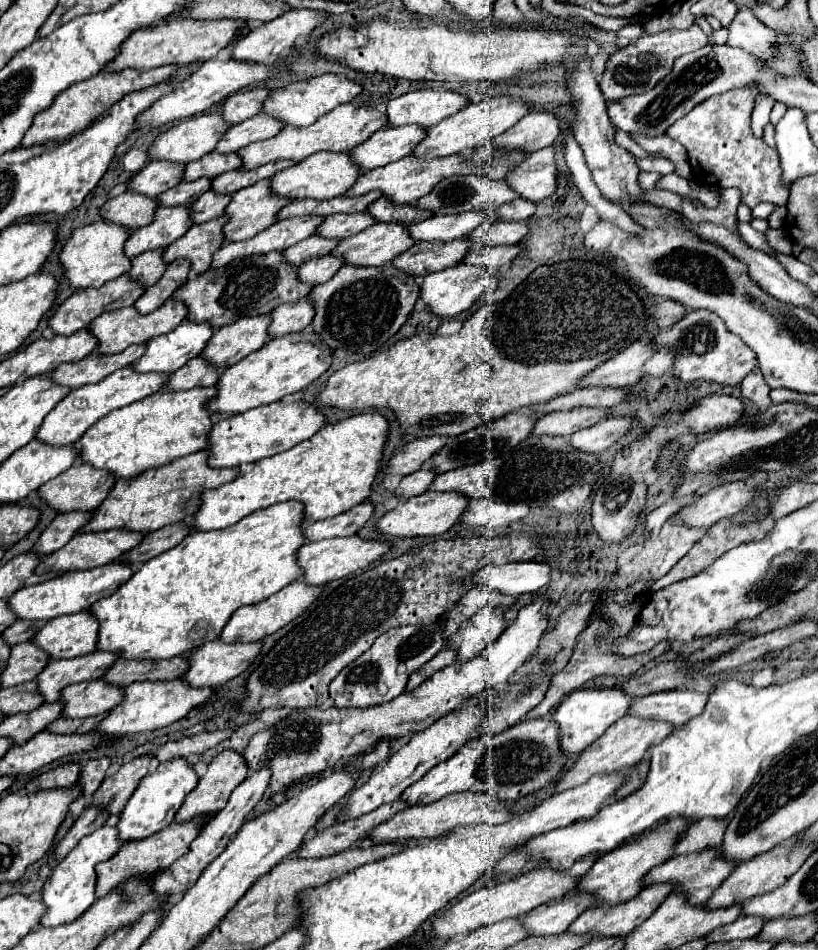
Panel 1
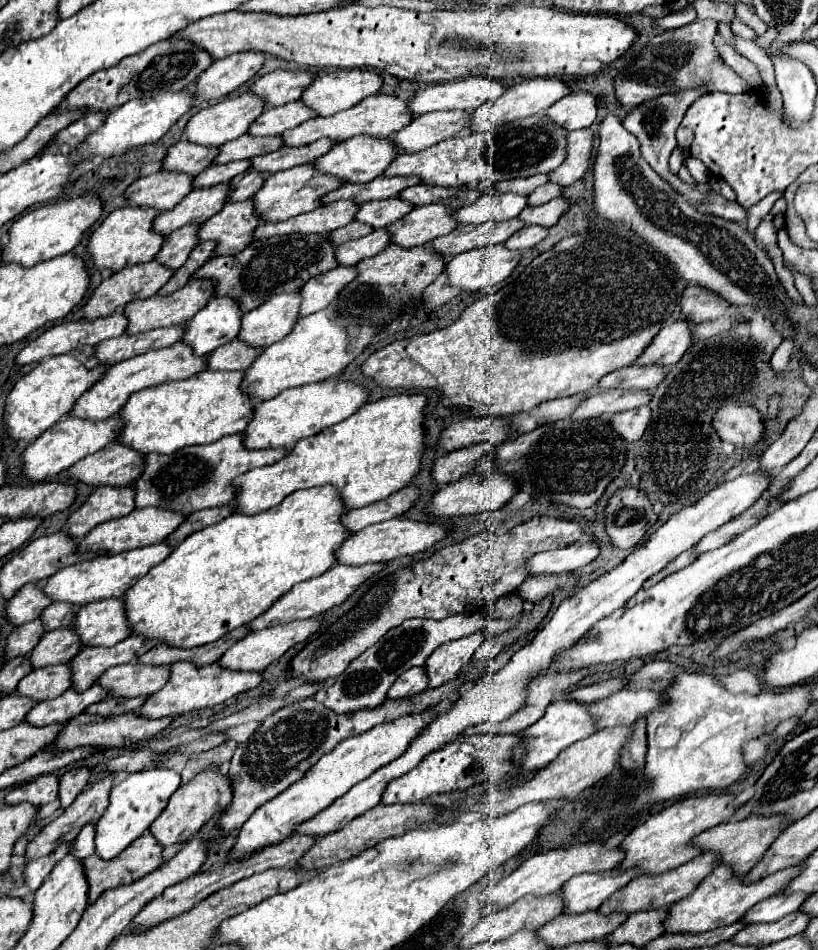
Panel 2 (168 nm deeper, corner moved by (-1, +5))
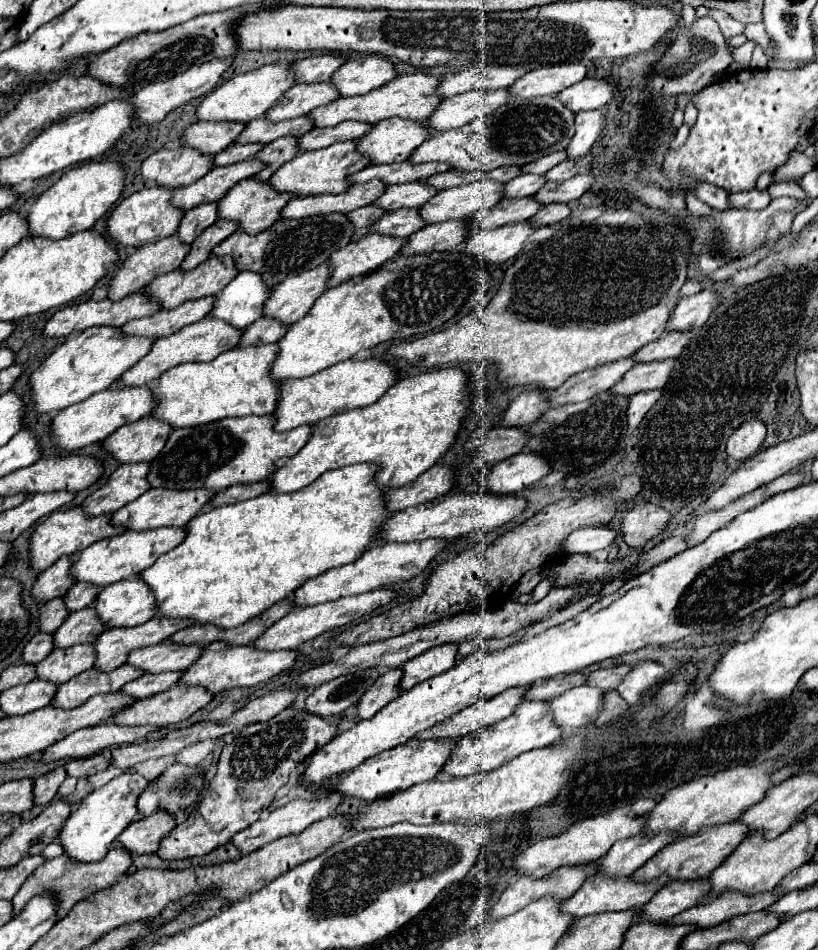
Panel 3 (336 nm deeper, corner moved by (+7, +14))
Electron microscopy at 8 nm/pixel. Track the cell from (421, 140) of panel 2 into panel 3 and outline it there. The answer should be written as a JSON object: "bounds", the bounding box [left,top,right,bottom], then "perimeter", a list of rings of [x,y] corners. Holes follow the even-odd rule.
{"bounds":[426,88,510,132],"perimeter":[[[508,88],[464,92],[464,94],[452,96],[452,98],[444,98],[442,104],[438,106],[438,110],[430,116],[430,120],[426,124],[436,132],[460,128],[474,118],[492,114],[500,106],[508,104],[508,100],[510,100]]]}

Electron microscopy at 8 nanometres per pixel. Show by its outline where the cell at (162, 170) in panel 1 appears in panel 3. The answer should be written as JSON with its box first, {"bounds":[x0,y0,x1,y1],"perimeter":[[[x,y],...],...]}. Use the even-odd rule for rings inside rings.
{"bounds":[184,122,244,154],"perimeter":[[[196,122],[184,132],[184,144],[204,154],[218,154],[236,142],[244,122]]]}

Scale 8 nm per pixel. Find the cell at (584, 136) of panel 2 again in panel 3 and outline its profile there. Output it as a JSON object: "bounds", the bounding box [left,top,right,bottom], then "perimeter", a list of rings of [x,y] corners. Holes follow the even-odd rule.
{"bounds":[568,110,606,158],"perimeter":[[[586,110],[576,114],[576,134],[568,146],[568,158],[580,158],[590,152],[592,144],[598,140],[606,124],[606,114],[602,110]]]}

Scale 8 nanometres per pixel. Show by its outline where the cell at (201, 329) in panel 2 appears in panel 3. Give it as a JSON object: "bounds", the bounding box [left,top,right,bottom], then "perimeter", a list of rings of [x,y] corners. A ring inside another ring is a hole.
{"bounds":[210,272,270,328],"perimeter":[[[240,272],[228,288],[216,294],[216,306],[210,316],[230,322],[234,328],[248,328],[262,316],[264,302],[270,298],[270,288],[258,272]]]}

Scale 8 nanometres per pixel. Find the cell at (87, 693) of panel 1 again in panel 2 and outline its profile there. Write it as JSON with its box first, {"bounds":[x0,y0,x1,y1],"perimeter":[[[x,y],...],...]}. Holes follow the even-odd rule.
{"bounds":[98,665,168,699],"perimeter":[[[118,665],[108,669],[98,677],[98,685],[106,689],[108,697],[112,699],[132,699],[132,697],[146,697],[164,685],[168,679],[168,667],[148,667],[148,665]]]}

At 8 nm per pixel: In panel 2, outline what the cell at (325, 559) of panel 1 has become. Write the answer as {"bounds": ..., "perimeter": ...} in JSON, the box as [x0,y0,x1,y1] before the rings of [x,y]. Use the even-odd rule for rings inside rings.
{"bounds":[336,519,446,565],"perimeter":[[[388,519],[384,523],[376,523],[372,527],[366,527],[358,533],[352,533],[342,541],[342,545],[336,549],[336,561],[344,565],[366,565],[366,563],[384,563],[402,555],[414,555],[418,551],[424,551],[432,547],[436,541],[440,541],[446,535],[444,527],[434,523],[418,523],[418,521],[404,521],[404,519]]]}

